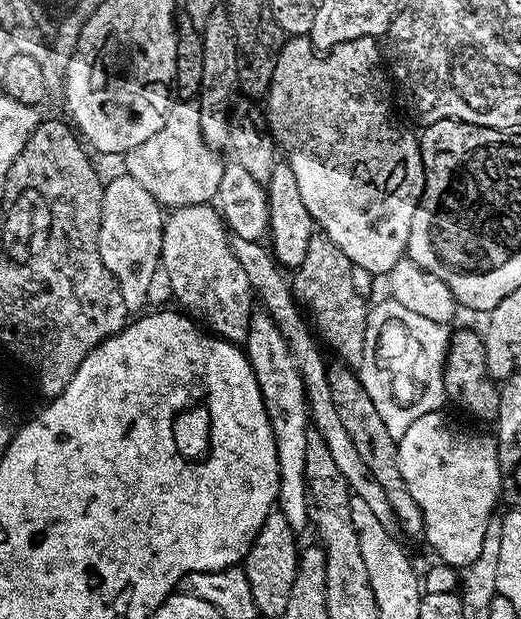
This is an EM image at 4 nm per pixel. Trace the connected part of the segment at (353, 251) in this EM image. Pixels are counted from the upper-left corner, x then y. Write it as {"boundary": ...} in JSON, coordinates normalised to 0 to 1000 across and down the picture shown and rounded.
{"boundary":[[[560,57],[537,74],[537,86],[530,90],[530,107],[526,108],[526,128],[514,142],[511,158],[511,202],[518,210],[532,236],[549,252],[549,265],[557,276],[572,288],[572,302],[580,309],[580,328],[587,328],[587,341],[595,341],[601,359],[620,375],[630,378],[647,399],[664,412],[664,418],[674,422],[685,436],[701,435],[706,441],[729,441],[741,444],[775,417],[783,407],[783,388],[787,386],[787,360],[795,354],[795,341],[806,326],[806,317],[814,307],[814,265],[806,255],[806,229],[800,216],[774,215],[768,202],[760,197],[760,189],[752,184],[752,157],[749,149],[749,131],[741,123],[739,107],[733,103],[733,79],[724,61],[697,60],[666,66],[655,73],[628,81],[616,89],[599,74],[597,65],[583,57]]]}

